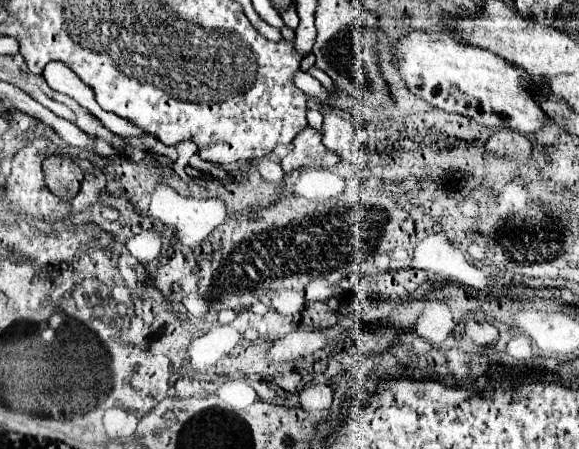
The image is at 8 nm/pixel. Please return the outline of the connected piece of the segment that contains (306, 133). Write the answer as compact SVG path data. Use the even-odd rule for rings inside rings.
M306 127L290 145L288 155L282 159L284 173L290 173L298 167L332 167L340 161L340 157L326 149L322 143L322 133L314 127Z

